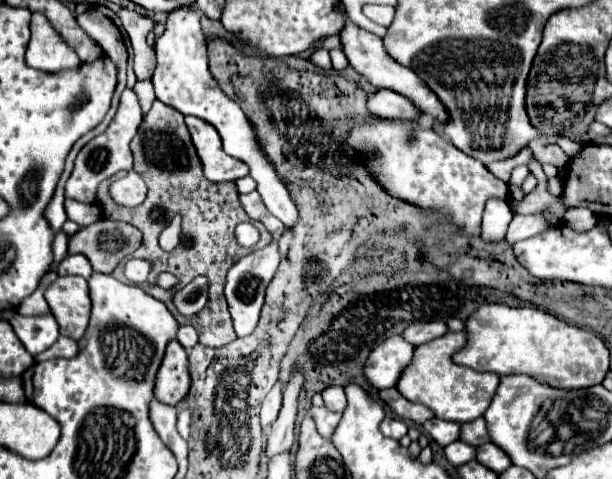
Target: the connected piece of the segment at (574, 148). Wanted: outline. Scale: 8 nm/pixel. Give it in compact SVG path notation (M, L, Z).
M558 138L556 140L560 146L562 146L562 150L570 156L570 158L578 158L580 154L582 154L582 150L584 148L588 148L588 146L596 146L596 142L594 140L586 140L586 142L576 142L576 140L570 140L570 138Z

